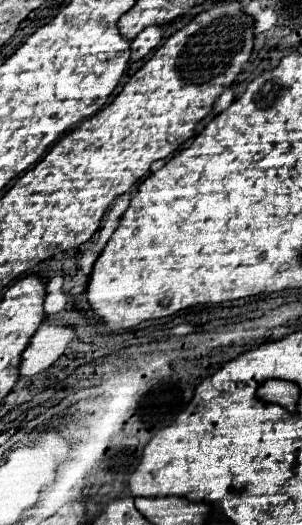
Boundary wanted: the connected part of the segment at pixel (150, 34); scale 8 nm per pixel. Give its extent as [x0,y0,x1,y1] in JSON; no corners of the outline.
[130,27,162,61]

